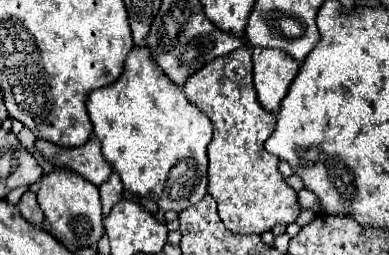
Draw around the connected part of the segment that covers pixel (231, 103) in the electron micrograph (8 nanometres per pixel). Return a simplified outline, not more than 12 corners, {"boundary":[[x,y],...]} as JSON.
{"boundary":[[252,50],[182,88],[210,118],[208,192],[236,234],[296,222],[296,192],[264,148],[276,114]]}

